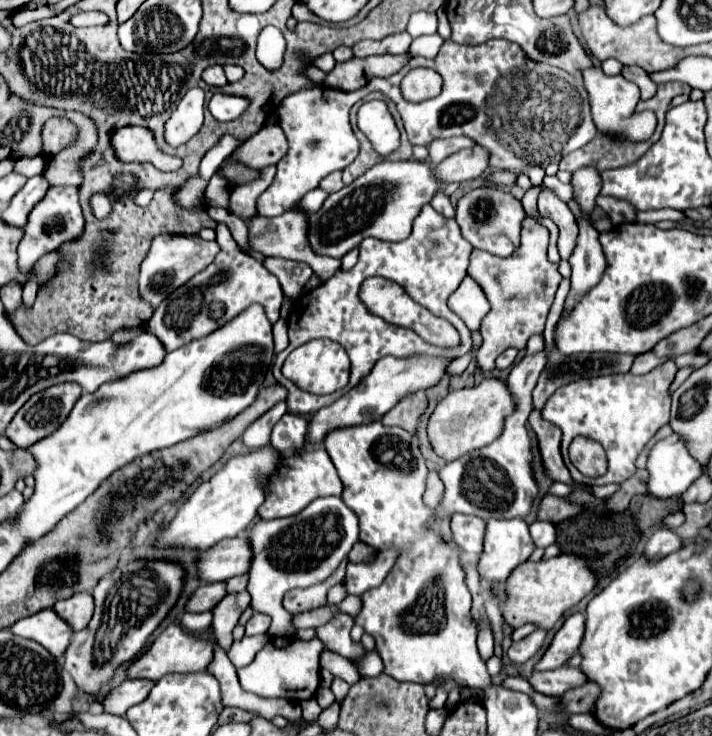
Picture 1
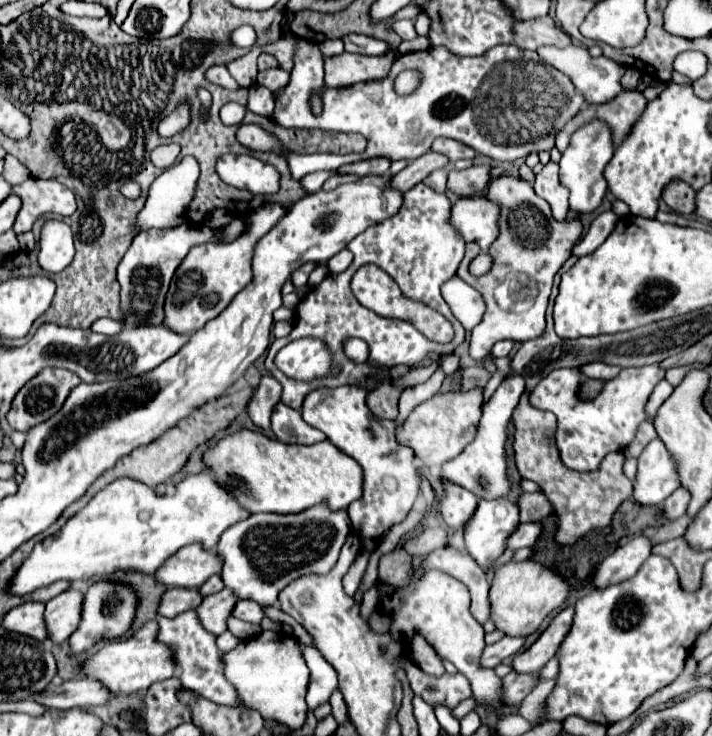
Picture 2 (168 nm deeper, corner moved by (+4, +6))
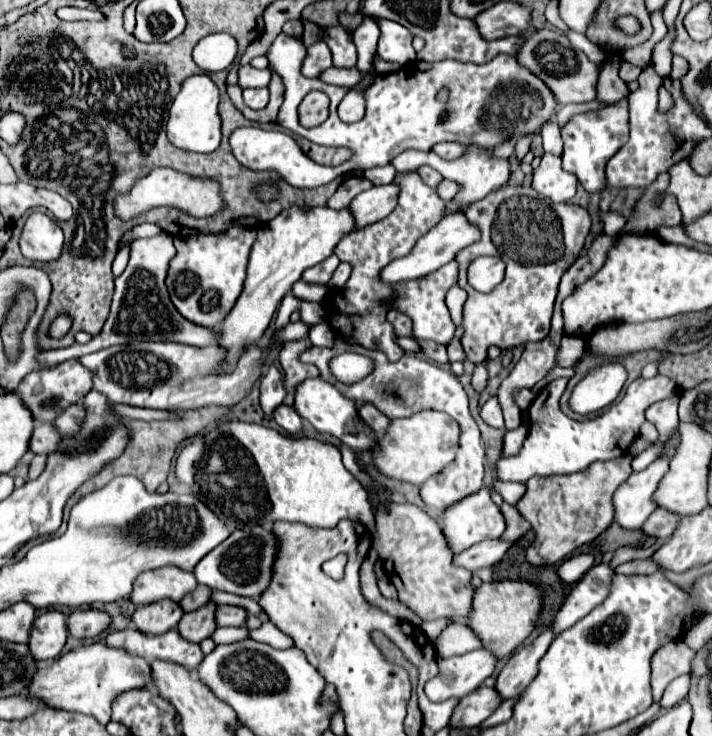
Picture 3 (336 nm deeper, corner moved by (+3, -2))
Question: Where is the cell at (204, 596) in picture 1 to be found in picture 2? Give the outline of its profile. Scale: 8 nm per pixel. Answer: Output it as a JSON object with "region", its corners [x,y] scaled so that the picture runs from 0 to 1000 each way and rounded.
{"region":[[[233,800],[222,819],[222,833],[230,838],[247,838],[258,830],[275,827],[275,822],[284,817],[278,803],[258,803],[258,800]]]}

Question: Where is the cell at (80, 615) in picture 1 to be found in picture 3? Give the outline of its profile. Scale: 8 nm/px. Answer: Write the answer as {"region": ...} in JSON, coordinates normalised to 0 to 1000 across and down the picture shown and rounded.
{"region":[[[72,827],[58,833],[49,841],[49,852],[44,857],[41,879],[46,882],[46,893],[52,898],[80,895],[94,871],[94,836],[88,830]]]}

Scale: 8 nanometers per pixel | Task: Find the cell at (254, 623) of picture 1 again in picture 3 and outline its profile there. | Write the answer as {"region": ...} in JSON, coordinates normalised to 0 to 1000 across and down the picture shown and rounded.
{"region":[[[308,822],[305,849],[308,852],[338,852],[347,844],[347,827],[333,822]]]}

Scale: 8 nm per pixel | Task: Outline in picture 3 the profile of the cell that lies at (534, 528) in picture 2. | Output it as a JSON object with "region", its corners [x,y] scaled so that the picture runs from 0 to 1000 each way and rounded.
{"region":[[[692,732],[692,735],[681,735],[681,738],[670,738],[664,740],[659,749],[642,751],[639,754],[639,765],[647,770],[656,770],[662,776],[687,770],[687,768],[698,768],[712,749],[721,743],[723,738],[718,735],[706,735],[706,732]]]}

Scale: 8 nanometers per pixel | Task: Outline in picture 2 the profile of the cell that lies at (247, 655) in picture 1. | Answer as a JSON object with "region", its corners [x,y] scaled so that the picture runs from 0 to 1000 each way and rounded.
{"region":[[[317,857],[315,863],[309,863],[309,865],[303,865],[303,871],[306,871],[303,876],[306,876],[312,885],[326,885],[326,882],[337,874],[337,868],[331,868],[331,865],[329,865],[326,860],[320,860],[320,857]]]}

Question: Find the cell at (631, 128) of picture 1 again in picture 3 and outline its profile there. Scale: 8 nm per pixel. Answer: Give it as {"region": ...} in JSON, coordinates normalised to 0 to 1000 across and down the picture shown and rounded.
{"region":[[[743,39],[737,45],[743,48],[743,58],[732,64],[732,75],[726,80],[732,88],[743,91],[754,105],[760,105],[774,118],[774,124],[782,129],[782,137],[788,143],[824,140],[838,132],[838,110],[844,94],[836,86],[830,86],[819,69],[799,64],[802,61],[799,53],[779,42]]]}

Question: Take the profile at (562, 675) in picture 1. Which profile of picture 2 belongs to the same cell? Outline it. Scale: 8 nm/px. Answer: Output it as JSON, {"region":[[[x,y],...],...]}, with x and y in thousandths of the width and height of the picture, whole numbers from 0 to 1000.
{"region":[[[713,914],[705,923],[705,955],[716,961],[728,961],[733,950],[753,933],[750,917],[730,917],[730,914]]]}

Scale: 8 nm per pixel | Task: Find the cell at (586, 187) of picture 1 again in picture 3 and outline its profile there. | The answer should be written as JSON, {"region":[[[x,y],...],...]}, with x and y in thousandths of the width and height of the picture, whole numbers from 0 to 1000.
{"region":[[[869,137],[864,143],[855,143],[844,151],[833,154],[819,154],[805,159],[791,175],[791,194],[794,205],[788,211],[794,232],[810,240],[816,254],[833,265],[833,262],[847,262],[853,257],[853,240],[850,240],[850,224],[858,216],[861,208],[867,208],[878,192],[883,189],[883,170],[881,170],[881,137]]]}

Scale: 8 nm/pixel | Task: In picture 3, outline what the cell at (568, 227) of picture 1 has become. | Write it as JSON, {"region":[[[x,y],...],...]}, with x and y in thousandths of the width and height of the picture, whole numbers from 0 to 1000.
{"region":[[[763,211],[760,224],[749,235],[749,257],[777,276],[799,276],[810,257],[810,243],[788,230],[788,213]]]}

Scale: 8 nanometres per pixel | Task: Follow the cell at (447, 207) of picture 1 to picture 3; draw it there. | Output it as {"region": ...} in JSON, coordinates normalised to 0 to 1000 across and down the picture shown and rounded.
{"region":[[[591,227],[586,235],[591,238],[594,249],[597,249],[597,251],[603,251],[605,257],[614,257],[614,249],[619,249],[619,246],[622,246],[622,240],[619,240],[611,230],[605,230],[605,227]]]}

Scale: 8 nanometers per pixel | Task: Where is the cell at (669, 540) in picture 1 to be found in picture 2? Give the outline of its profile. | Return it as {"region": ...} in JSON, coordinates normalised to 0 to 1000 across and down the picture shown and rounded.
{"region":[[[902,727],[890,730],[876,743],[868,743],[860,754],[837,768],[831,781],[831,800],[846,800],[851,795],[885,787],[907,762],[907,757],[913,757],[913,746],[916,738]]]}

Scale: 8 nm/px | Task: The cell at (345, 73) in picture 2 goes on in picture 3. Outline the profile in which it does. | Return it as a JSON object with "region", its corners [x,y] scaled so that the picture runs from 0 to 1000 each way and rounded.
{"region":[[[462,91],[459,96],[454,96],[448,102],[451,110],[456,113],[465,113],[465,115],[482,115],[482,118],[490,118],[490,115],[501,115],[507,110],[507,96],[501,91],[496,94],[476,94],[476,91]]]}

